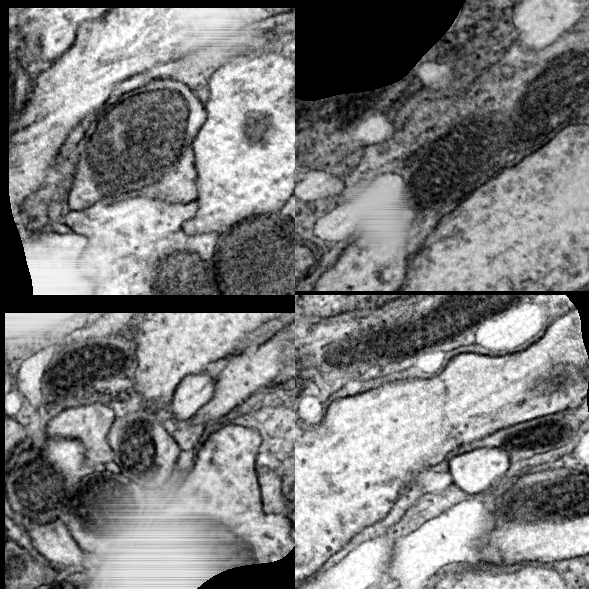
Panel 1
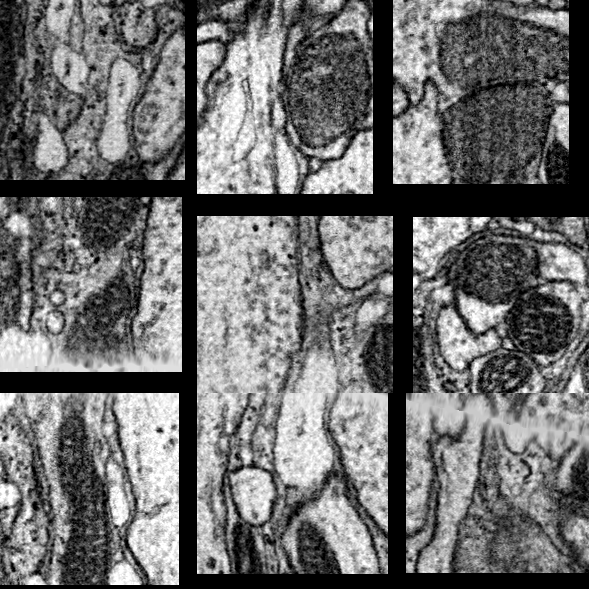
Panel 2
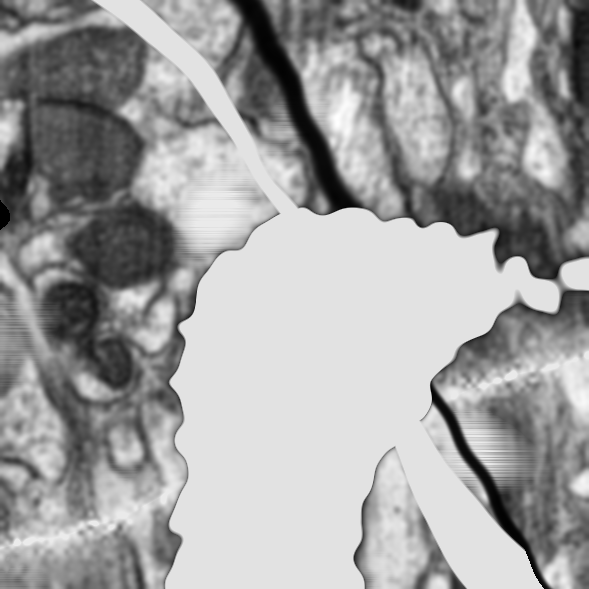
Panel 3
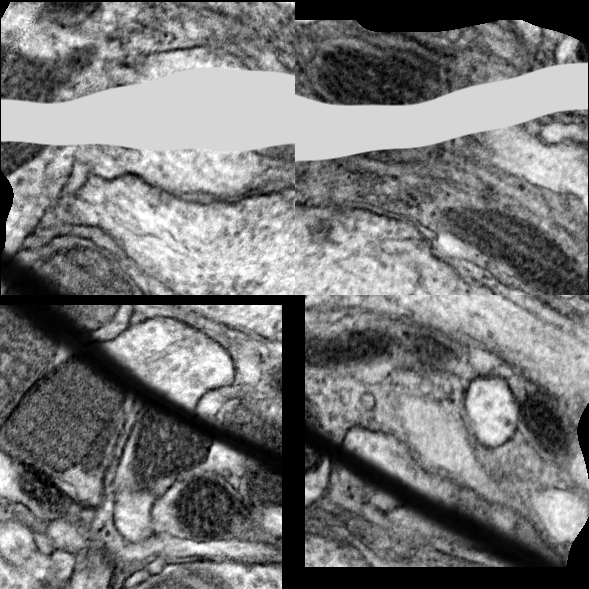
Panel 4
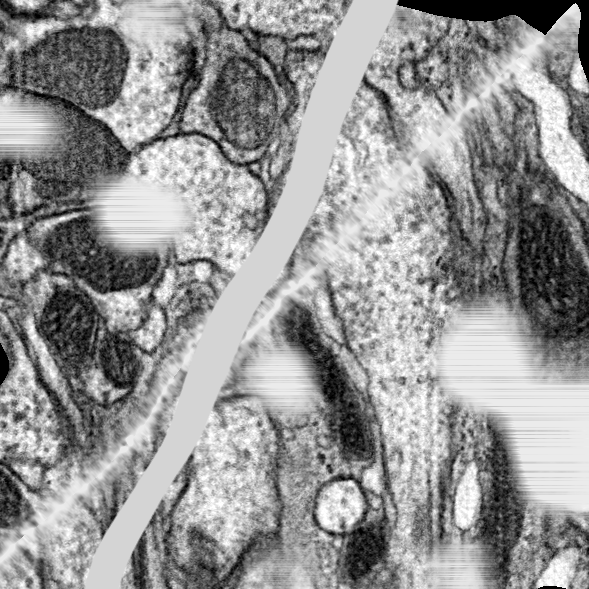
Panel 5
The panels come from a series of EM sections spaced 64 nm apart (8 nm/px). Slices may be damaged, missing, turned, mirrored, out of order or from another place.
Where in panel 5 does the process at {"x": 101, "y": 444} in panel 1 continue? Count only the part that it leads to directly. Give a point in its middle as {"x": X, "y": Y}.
{"x": 150, "y": 335}

